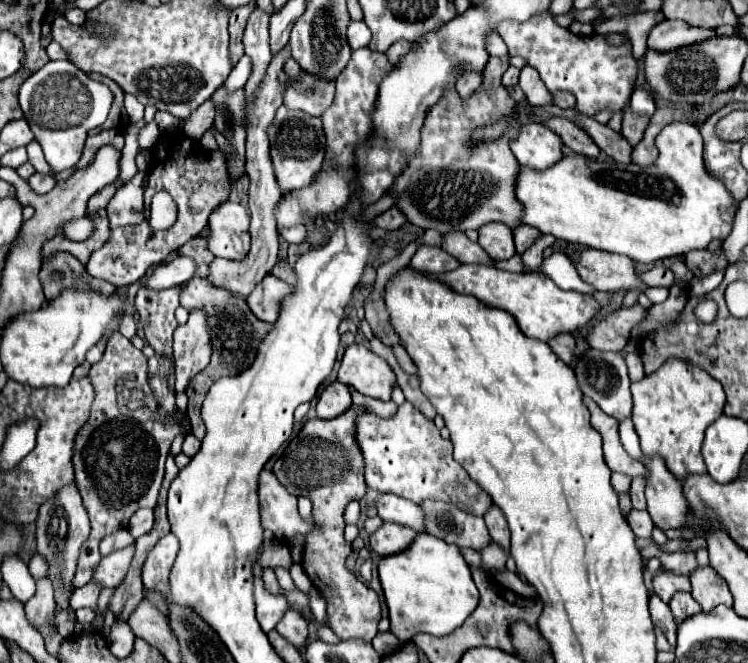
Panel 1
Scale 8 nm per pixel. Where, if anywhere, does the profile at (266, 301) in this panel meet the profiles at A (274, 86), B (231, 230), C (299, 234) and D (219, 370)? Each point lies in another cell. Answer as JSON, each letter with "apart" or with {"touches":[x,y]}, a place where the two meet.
{"A":{"touches":[256,284]},"B":"apart","C":"apart","D":{"touches":[255,314]}}

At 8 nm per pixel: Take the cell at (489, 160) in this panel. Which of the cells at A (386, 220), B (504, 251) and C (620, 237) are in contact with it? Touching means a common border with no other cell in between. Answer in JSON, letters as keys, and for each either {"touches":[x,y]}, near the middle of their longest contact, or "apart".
{"A":{"touches":[402,212]},"B":{"touches":[495,221]},"C":{"touches":[515,195]}}

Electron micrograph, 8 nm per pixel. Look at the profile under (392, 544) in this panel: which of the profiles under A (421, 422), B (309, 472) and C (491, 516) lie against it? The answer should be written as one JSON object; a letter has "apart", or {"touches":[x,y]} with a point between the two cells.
{"A":"apart","B":"apart","C":"apart"}

